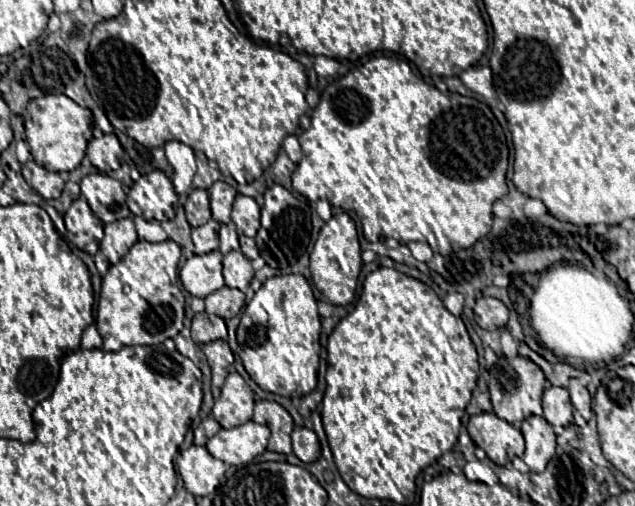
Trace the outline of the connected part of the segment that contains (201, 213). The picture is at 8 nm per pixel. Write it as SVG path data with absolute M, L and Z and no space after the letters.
M195 188L187 202L185 202L185 214L187 214L187 222L191 226L201 226L207 220L211 220L211 208L209 208L209 192L207 190L199 190Z

